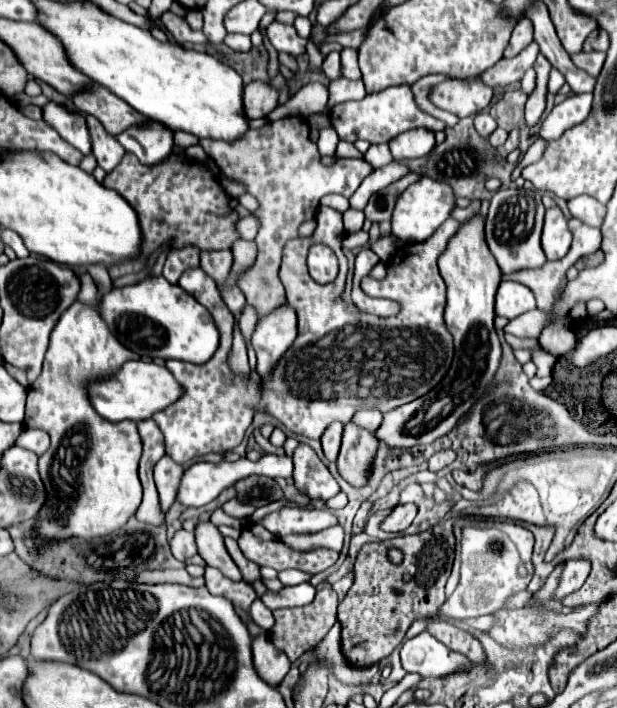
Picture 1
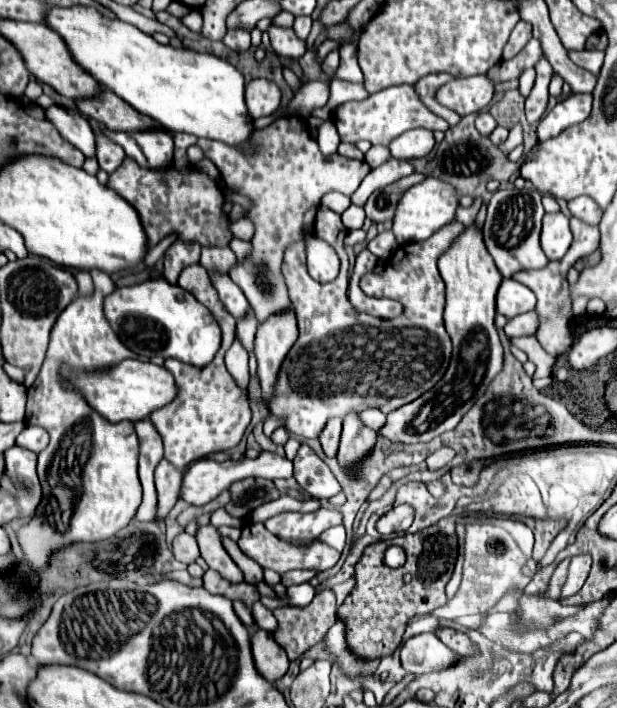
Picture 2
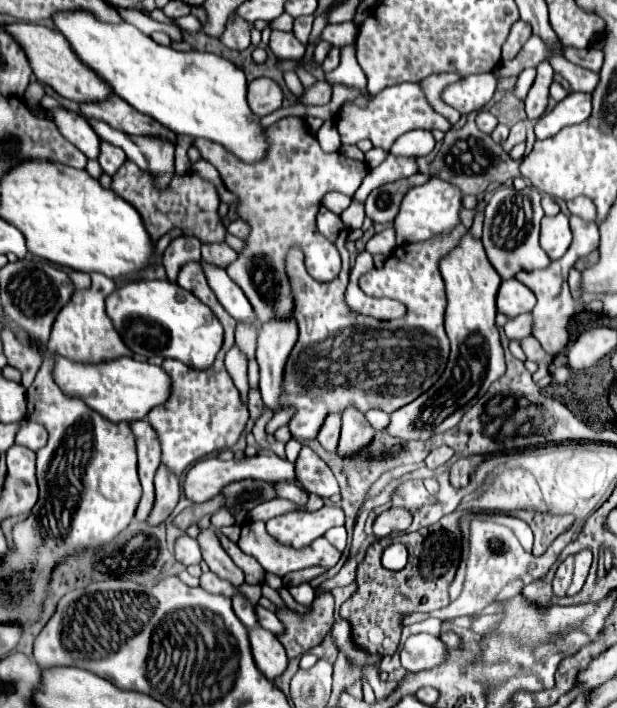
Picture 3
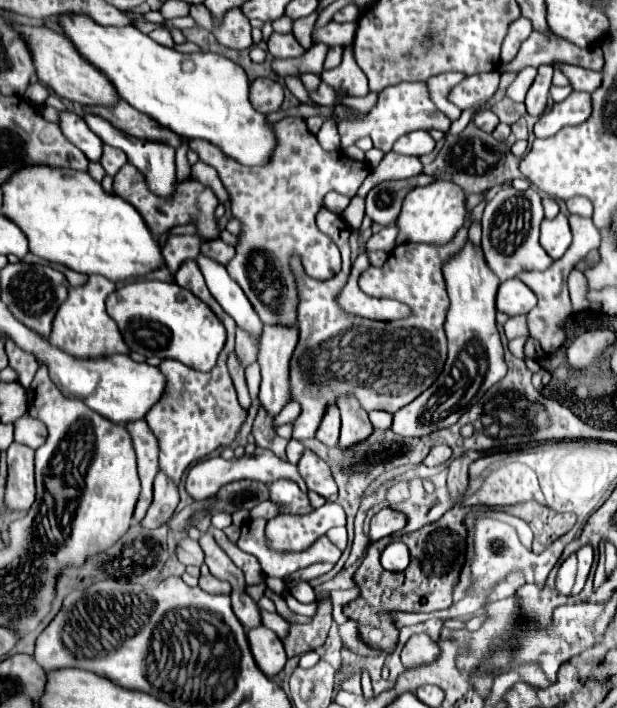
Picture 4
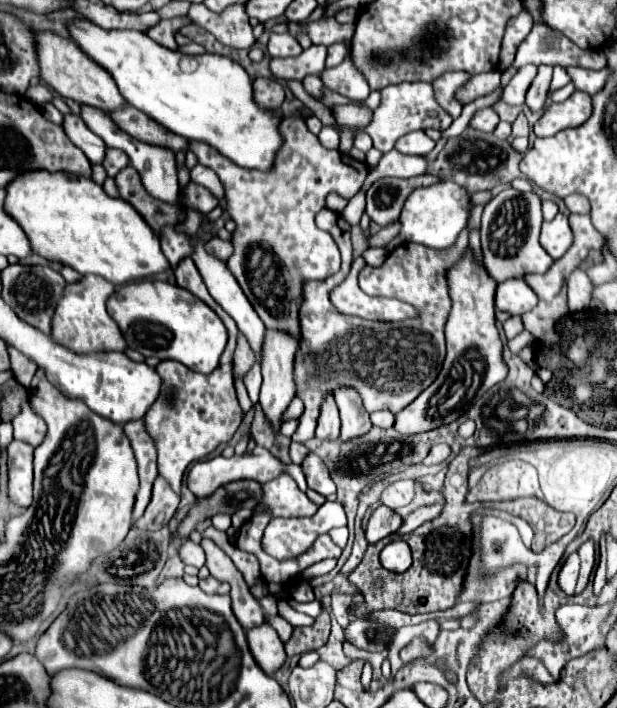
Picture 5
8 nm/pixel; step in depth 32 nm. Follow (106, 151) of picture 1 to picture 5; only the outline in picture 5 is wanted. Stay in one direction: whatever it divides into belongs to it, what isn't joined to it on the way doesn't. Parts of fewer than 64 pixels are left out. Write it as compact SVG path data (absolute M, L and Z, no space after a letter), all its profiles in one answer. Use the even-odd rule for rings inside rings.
M108 148L108 154L106 154L106 158L104 158L104 168L106 168L106 172L108 172L108 176L110 178L114 178L122 168L126 168L130 162L128 162L128 156L122 152L122 150L112 150L112 148Z

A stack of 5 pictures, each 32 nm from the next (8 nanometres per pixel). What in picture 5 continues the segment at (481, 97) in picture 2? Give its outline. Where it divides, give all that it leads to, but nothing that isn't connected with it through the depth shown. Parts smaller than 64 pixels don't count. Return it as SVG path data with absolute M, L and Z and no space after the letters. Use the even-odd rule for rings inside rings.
M492 70L492 72L486 72L486 74L476 74L476 76L472 76L472 80L464 88L460 88L458 100L462 104L468 104L474 98L492 92L496 86L500 86L500 70Z

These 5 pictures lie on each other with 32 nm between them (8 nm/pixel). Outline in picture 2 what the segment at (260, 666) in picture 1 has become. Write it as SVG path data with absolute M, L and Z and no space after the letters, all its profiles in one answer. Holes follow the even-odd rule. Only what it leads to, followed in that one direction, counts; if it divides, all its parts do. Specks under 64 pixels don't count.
M256 628L250 632L250 642L252 642L252 654L258 672L268 682L276 682L278 678L282 678L288 670L290 660L286 652L280 648L280 644L272 640L272 634L264 632L262 628Z

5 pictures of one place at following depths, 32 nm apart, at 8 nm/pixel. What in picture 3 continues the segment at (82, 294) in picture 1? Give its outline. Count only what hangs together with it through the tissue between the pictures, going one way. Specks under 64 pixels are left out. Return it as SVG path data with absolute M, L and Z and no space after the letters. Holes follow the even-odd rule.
M71 271L69 273L69 277L72 280L73 284L75 285L76 289L86 289L90 287L91 278L90 274L79 272L79 271Z

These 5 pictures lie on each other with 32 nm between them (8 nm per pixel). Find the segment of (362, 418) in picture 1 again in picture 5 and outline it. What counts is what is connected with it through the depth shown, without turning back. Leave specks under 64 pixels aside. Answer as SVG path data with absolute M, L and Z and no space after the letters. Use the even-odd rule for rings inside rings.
M382 410L382 412L374 412L374 414L370 414L370 420L372 420L374 426L380 426L380 428L392 428L394 422L396 422L394 414L388 412L388 410Z

